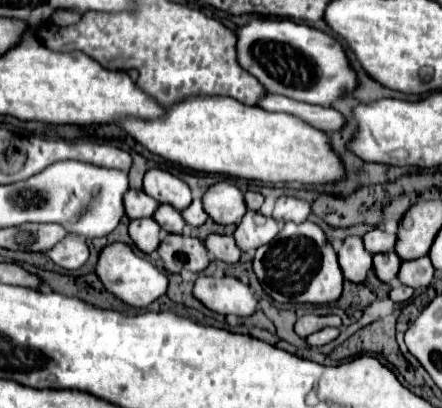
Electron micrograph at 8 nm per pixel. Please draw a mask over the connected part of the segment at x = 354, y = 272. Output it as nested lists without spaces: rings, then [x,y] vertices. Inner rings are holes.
[[[348,237],[340,251],[338,261],[342,267],[342,273],[352,283],[362,283],[372,269],[372,255],[364,249],[364,243],[360,237]]]

